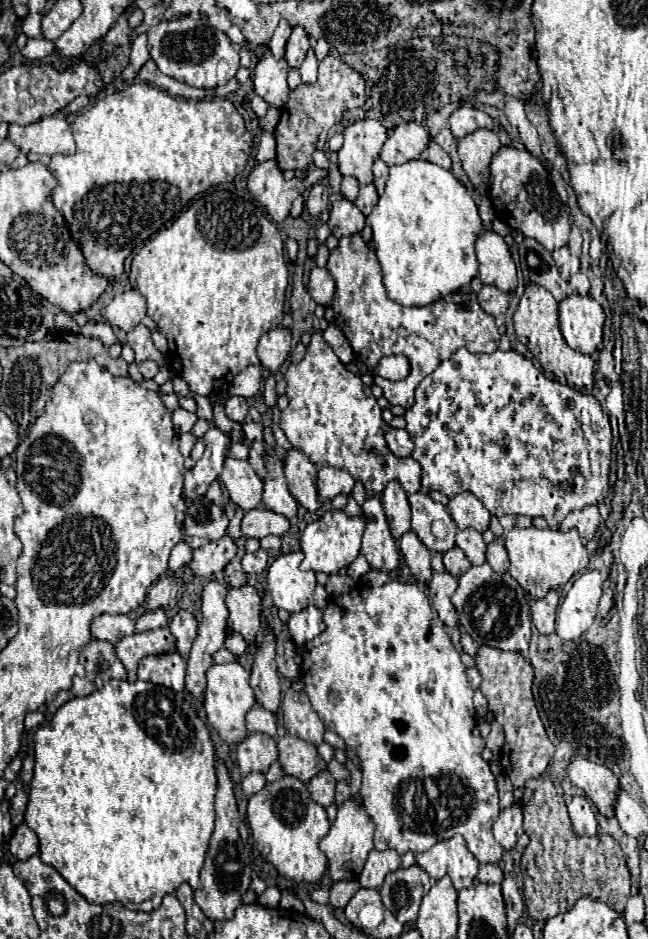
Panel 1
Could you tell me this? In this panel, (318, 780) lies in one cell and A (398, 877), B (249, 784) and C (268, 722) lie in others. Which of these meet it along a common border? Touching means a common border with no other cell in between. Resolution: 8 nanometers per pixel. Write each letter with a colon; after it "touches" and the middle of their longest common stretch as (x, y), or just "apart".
A: apart
B: apart
C: apart

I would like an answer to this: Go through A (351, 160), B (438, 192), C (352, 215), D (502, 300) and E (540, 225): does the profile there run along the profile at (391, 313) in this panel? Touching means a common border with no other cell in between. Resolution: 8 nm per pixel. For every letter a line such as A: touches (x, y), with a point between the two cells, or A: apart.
A: apart
B: touches (387, 293)
C: touches (349, 235)
D: touches (484, 310)
E: apart

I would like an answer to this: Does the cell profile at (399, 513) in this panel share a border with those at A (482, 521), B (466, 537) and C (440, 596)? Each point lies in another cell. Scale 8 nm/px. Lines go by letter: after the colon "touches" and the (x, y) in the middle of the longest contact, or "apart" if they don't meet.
A: apart
B: apart
C: apart

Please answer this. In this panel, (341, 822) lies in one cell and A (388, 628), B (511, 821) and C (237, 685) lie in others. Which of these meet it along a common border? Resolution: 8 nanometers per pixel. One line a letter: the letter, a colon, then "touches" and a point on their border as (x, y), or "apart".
A: touches (371, 820)
B: apart
C: apart

